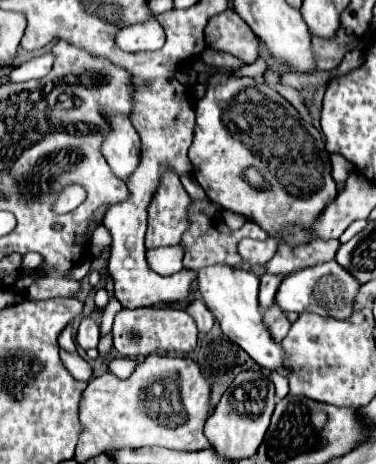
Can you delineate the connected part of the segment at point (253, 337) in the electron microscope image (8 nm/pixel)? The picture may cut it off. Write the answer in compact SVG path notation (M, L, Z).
M208 266L206 270L198 270L198 288L210 312L220 322L222 332L236 342L254 362L260 366L278 372L286 368L286 352L282 346L272 338L270 330L262 322L262 312L258 304L258 276L252 272L236 270L232 266Z

